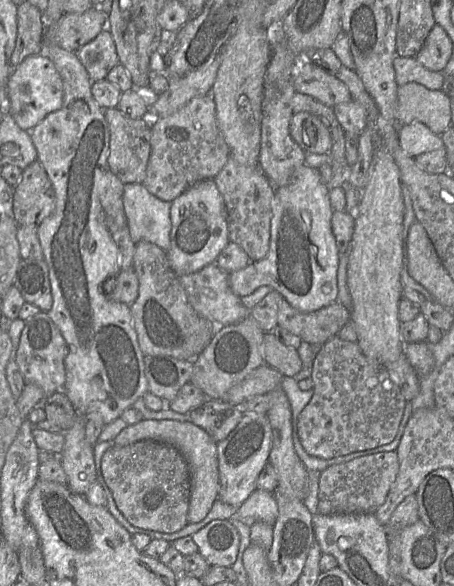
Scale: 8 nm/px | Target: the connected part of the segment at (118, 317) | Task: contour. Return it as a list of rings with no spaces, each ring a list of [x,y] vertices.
[[[46,41],[40,53],[43,53],[54,63],[62,78],[64,89],[63,104],[61,108],[48,114],[41,122],[39,122],[35,127],[33,127],[33,129],[29,131],[32,142],[37,149],[38,160],[41,162],[47,172],[47,175],[52,183],[56,199],[53,212],[37,227],[37,234],[43,250],[44,259],[49,268],[49,278],[53,297],[52,308],[47,313],[60,329],[68,347],[68,352],[65,357],[66,382],[63,391],[73,404],[78,415],[87,416],[88,414],[94,412],[99,413],[103,419],[104,424],[107,425],[119,418],[124,410],[132,407],[137,399],[143,397],[148,392],[148,382],[144,373],[145,356],[140,349],[137,333],[133,327],[130,306],[116,301],[111,297],[111,292],[115,289],[116,276],[120,272],[121,266],[118,247],[104,222],[104,210],[100,199],[102,190],[105,187],[105,173],[109,170],[109,125],[105,118],[104,109],[98,105],[92,95],[91,86],[93,81],[90,79],[87,70],[77,57],[76,52],[65,50],[52,41]]]

